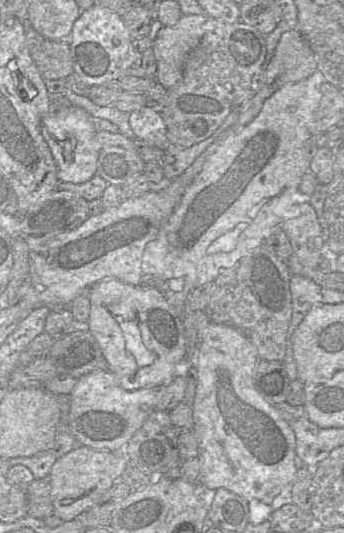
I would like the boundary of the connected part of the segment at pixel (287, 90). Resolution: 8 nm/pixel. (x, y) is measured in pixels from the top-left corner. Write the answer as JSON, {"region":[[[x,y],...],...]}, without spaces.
{"region":[[[306,78],[306,79],[302,80],[302,81],[293,82],[293,83],[287,83],[284,86],[282,86],[280,89],[278,89],[276,92],[274,92],[264,102],[264,104],[263,104],[263,106],[261,108],[261,111],[259,112],[259,114],[250,123],[248,123],[247,125],[243,126],[240,129],[235,129],[233,133],[230,133],[229,135],[227,135],[225,137],[224,140],[221,141],[221,143],[220,143],[219,147],[216,149],[216,151],[206,159],[206,161],[205,161],[205,163],[204,163],[204,165],[202,167],[202,170],[199,172],[197,177],[187,186],[187,188],[186,188],[184,194],[182,195],[178,205],[174,209],[173,213],[171,214],[171,216],[167,220],[167,222],[159,230],[158,235],[155,238],[155,240],[149,242],[146,245],[144,253],[143,253],[143,257],[142,257],[143,285],[140,285],[140,286],[149,286],[149,287],[154,287],[155,289],[157,289],[164,296],[166,301],[180,313],[181,319],[182,319],[182,311],[186,307],[189,294],[191,293],[192,290],[194,290],[195,288],[201,286],[201,285],[203,285],[205,283],[214,282],[216,280],[217,276],[219,275],[219,271],[220,271],[221,268],[230,268],[230,267],[232,267],[241,258],[243,258],[244,256],[249,254],[253,249],[255,249],[256,247],[258,247],[261,244],[265,243],[266,239],[275,230],[277,230],[278,228],[283,228],[283,224],[288,219],[297,217],[300,214],[300,211],[299,211],[299,205],[300,204],[310,202],[311,195],[301,193],[299,191],[299,185],[300,185],[300,181],[301,181],[301,178],[303,177],[303,175],[309,171],[310,163],[309,163],[309,158],[308,158],[307,153],[306,153],[306,142],[312,136],[310,134],[310,122],[312,121],[312,118],[314,117],[314,114],[316,113],[316,111],[317,111],[317,109],[318,109],[319,105],[320,105],[321,98],[322,98],[320,87],[321,86],[316,86],[315,82],[313,82],[309,78]]]}

